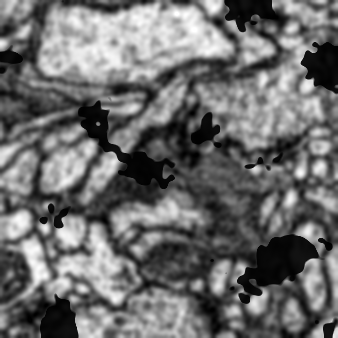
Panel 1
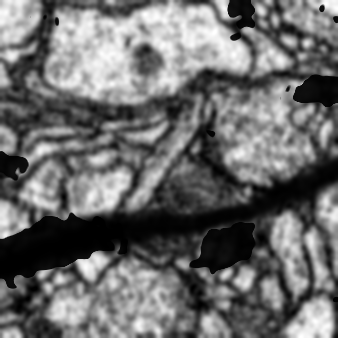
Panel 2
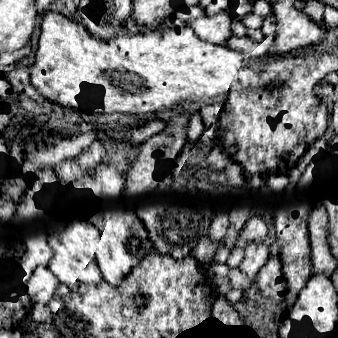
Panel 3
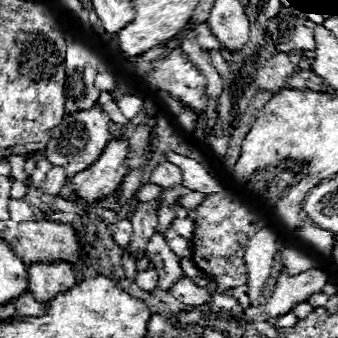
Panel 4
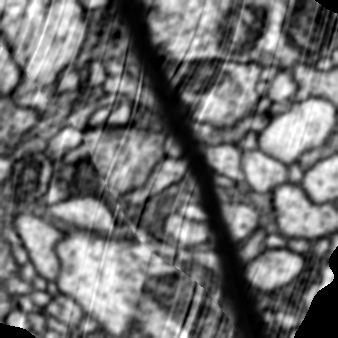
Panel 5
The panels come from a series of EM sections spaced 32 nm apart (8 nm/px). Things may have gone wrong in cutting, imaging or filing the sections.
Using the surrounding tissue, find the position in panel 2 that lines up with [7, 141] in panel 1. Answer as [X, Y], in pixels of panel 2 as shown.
[19, 150]

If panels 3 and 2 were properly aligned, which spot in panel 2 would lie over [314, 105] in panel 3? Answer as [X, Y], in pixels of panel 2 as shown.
[297, 132]

